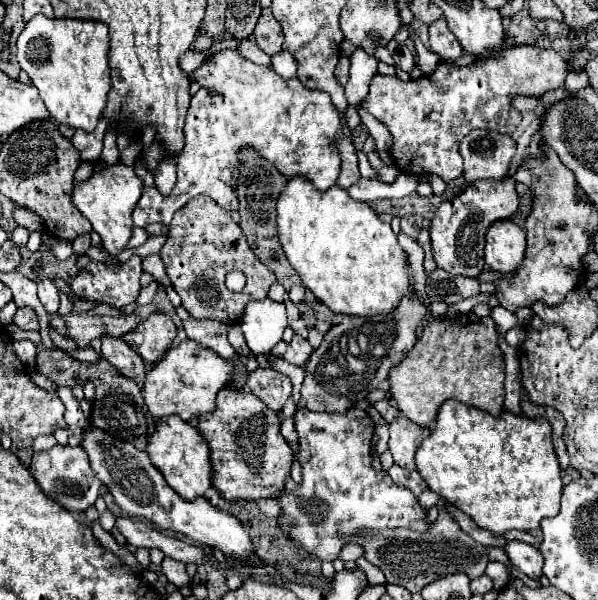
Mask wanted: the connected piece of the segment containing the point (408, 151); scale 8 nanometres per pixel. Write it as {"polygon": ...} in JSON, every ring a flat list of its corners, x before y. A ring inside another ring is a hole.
{"polygon":[[522,45,522,47,504,49,498,55,488,57,488,59,476,59,474,63,466,67,458,67,454,63,438,63,434,73,422,75,420,79,410,79,410,81,402,81,396,75,386,77,378,73,374,75,370,83,370,93,366,95,364,103,360,103,360,107,372,113,392,133,394,145,390,149,390,155,400,171,408,171,408,175,436,173,448,183,462,175,462,159,458,153,458,145,472,129,494,129,494,131,510,135,520,125,518,121,520,113,512,105,514,95,538,97,550,89,560,89,564,85,566,73,568,73,566,63,554,49]]}

